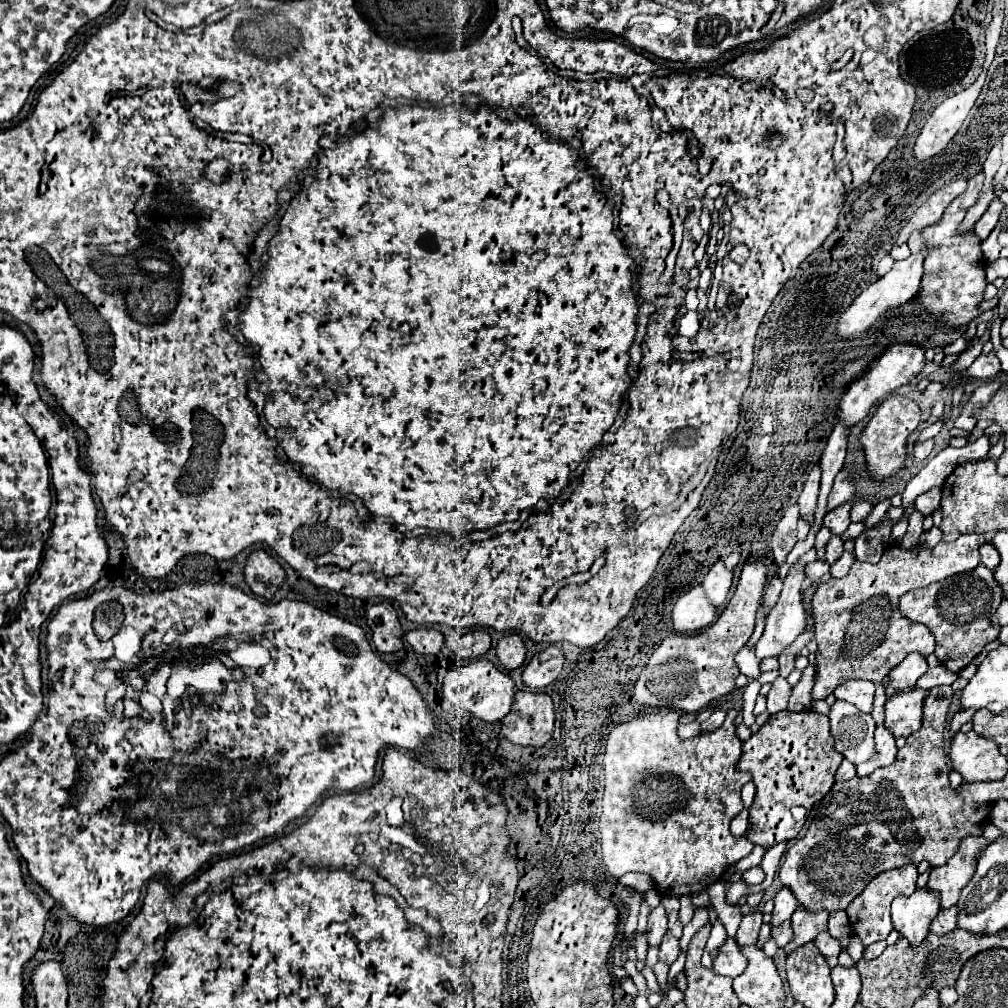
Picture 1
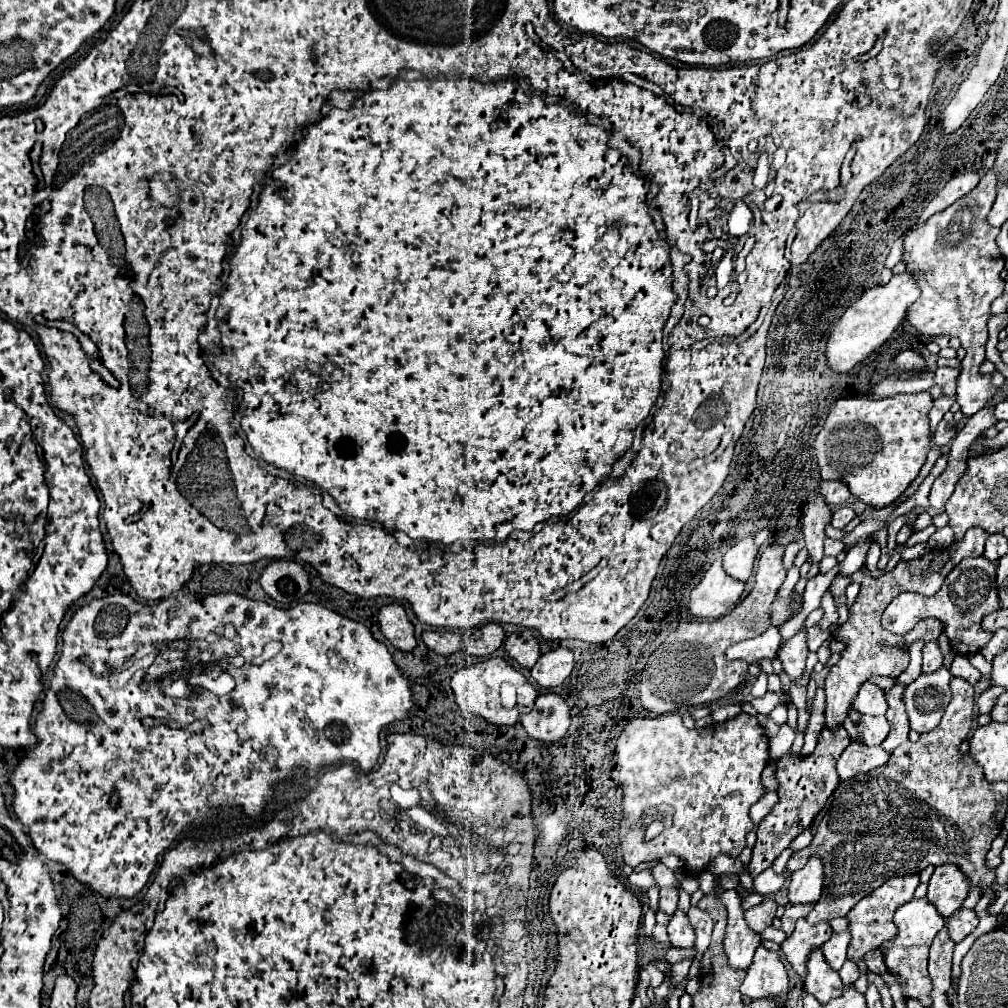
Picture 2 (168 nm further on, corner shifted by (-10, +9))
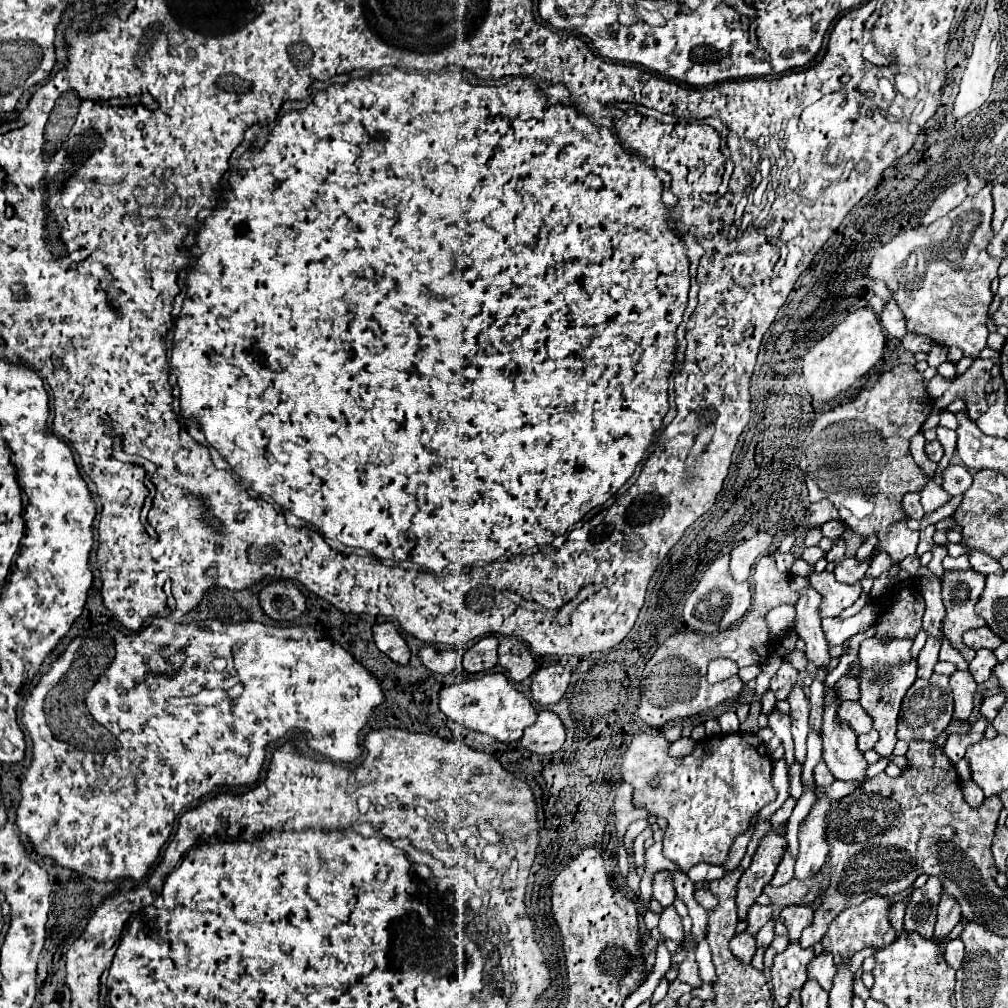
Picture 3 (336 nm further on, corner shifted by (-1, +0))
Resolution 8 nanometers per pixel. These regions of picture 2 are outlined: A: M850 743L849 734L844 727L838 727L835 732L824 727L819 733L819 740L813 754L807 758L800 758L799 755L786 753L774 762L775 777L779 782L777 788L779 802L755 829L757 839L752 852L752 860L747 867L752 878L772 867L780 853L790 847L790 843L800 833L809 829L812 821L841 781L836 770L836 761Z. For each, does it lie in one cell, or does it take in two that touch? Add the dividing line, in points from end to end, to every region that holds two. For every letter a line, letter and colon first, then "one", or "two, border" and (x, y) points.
A: one

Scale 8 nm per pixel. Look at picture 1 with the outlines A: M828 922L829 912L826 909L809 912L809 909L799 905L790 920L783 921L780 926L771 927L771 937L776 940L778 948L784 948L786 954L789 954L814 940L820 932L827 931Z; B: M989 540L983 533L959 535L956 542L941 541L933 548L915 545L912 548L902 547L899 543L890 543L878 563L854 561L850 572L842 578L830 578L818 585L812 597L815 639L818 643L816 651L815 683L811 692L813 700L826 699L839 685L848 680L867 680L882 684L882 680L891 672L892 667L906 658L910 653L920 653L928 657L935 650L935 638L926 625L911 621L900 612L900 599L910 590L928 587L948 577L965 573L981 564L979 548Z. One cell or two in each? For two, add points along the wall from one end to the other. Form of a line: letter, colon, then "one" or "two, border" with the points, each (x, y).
A: two, border (789, 920), (792, 937), (790, 942), (783, 947)
B: one

